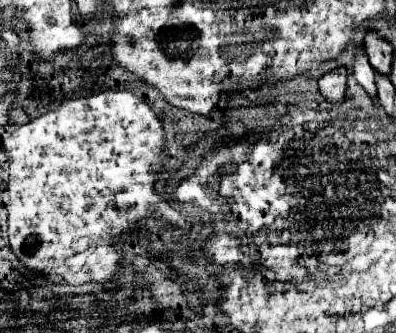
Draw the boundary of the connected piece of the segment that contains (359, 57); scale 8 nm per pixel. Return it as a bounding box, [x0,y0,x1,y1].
[354,47,376,101]

